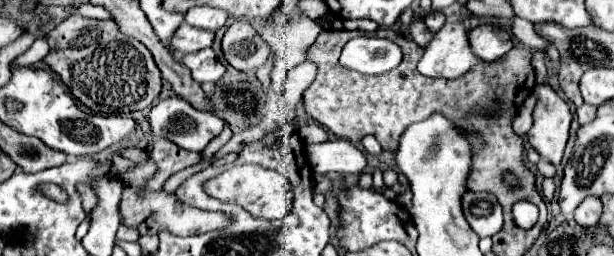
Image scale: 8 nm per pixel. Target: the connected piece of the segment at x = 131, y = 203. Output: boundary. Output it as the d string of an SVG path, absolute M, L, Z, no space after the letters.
M128 148L124 150L124 156L138 162L140 166L130 170L128 174L124 174L124 194L122 194L122 202L120 202L120 212L124 216L124 224L132 226L136 230L140 230L140 234L156 234L158 230L168 230L176 236L194 236L194 234L206 234L212 230L222 230L224 226L228 226L230 218L224 212L208 212L208 210L198 210L186 204L180 204L174 200L174 194L164 194L164 192L152 192L146 194L142 190L142 184L148 176L152 176L156 172L154 162L148 158L146 150L138 150L138 148Z

